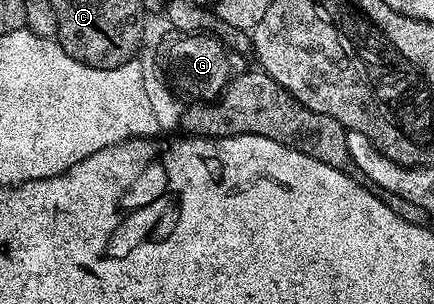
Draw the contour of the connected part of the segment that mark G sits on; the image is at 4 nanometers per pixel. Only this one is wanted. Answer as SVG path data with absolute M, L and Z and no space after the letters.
M173 33L170 36L165 43L163 63L167 68L168 82L173 90L186 100L212 101L224 91L226 85L236 75L242 75L247 70L246 56L242 52L231 50L219 37L209 33L200 35Z

